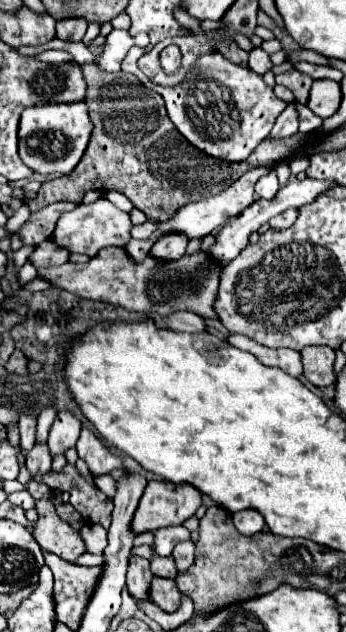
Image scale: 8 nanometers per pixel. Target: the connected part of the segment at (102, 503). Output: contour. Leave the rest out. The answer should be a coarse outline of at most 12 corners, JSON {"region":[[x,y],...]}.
{"region":[[74,466],[38,476],[68,490],[86,524],[110,528],[112,500],[94,490]]}

